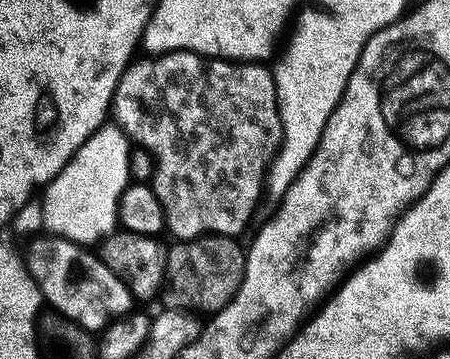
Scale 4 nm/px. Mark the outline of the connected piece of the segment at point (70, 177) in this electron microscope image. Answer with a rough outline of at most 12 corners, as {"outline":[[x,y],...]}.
{"outline":[[106,125],[43,188],[44,230],[82,245],[118,230],[131,182]]}

